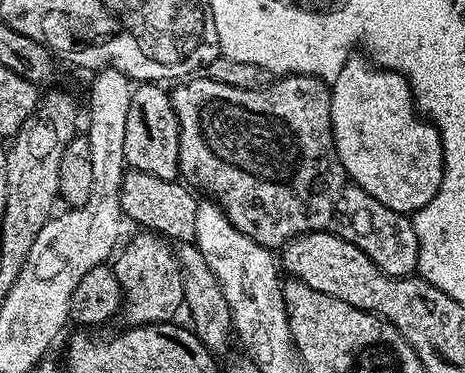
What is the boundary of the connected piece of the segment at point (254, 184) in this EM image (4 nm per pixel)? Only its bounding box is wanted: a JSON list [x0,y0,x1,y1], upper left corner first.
[171,76,419,276]

